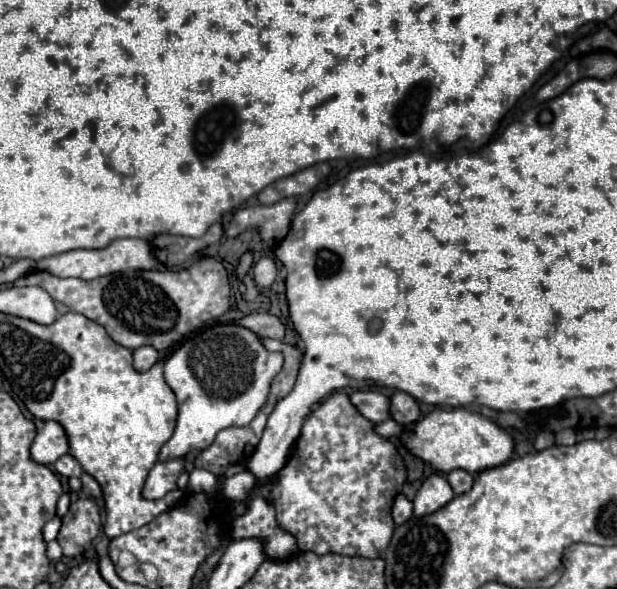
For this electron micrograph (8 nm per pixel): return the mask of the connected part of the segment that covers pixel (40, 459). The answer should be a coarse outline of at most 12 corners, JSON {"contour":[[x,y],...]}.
{"contour":[[45,422],[31,444],[31,460],[53,464],[69,442],[57,422]]}

